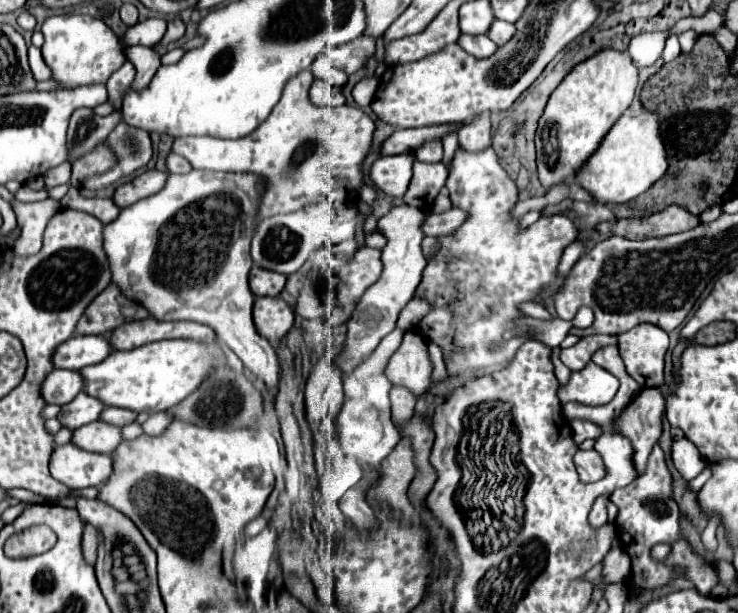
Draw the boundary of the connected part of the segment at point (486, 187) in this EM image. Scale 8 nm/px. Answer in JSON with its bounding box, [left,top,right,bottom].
[414,147,578,377]

